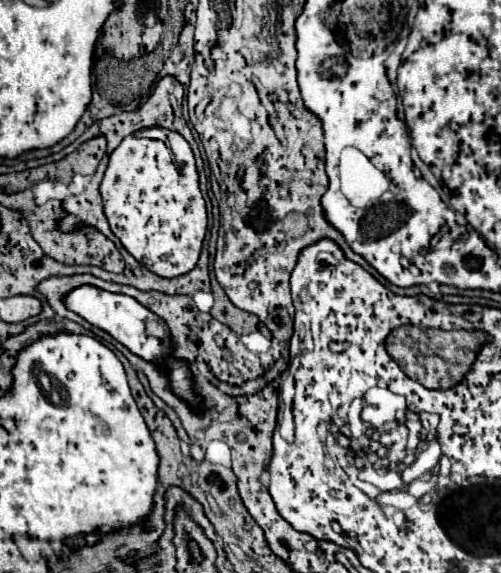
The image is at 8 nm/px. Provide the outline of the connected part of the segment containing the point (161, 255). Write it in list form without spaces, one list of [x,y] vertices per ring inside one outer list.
[[[162,127],[140,129],[128,135],[124,143],[116,147],[116,153],[110,155],[110,159],[116,161],[108,163],[100,193],[112,233],[122,241],[122,245],[132,257],[136,257],[160,277],[172,279],[192,271],[198,263],[198,255],[206,235],[206,201],[198,187],[196,163],[186,139],[180,133]]]

